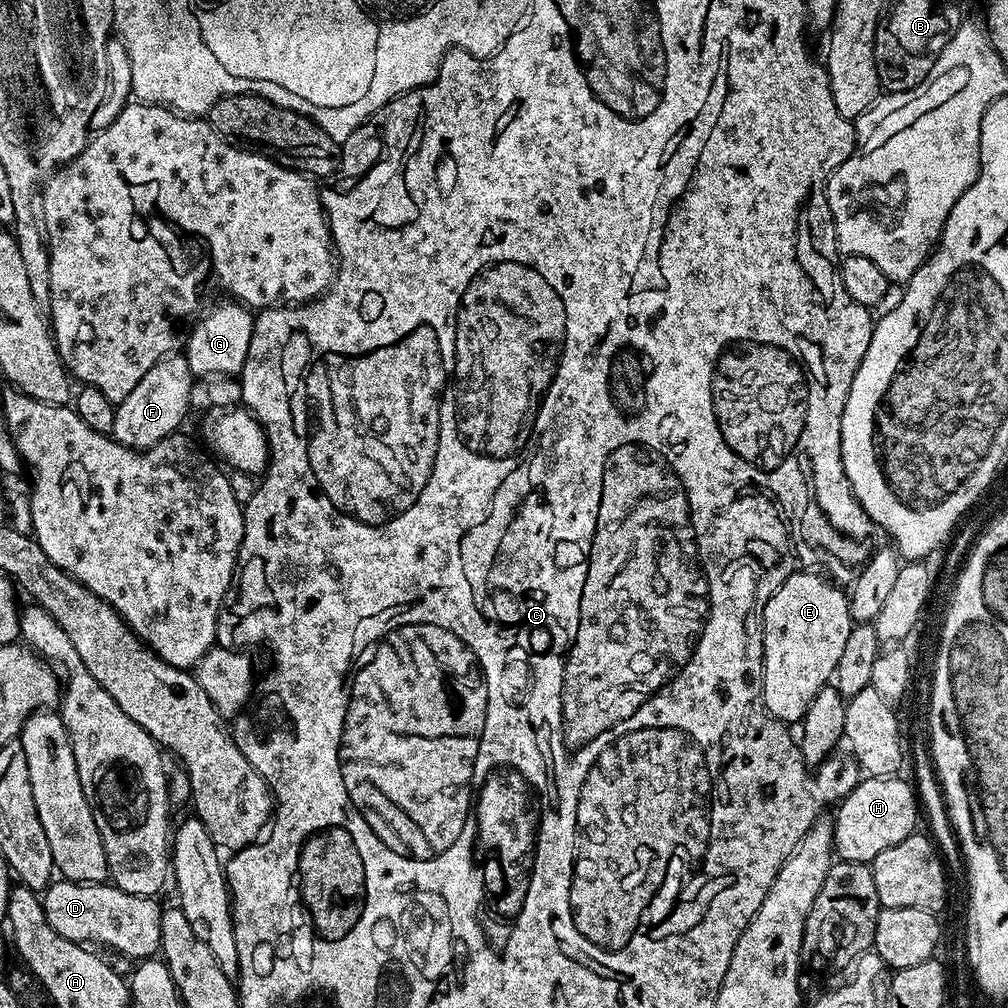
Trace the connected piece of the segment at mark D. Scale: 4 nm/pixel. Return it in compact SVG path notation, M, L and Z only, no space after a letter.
M63 878L57 879L55 883L51 885L43 893L42 903L44 905L44 913L48 919L48 925L57 932L62 938L72 940L75 944L84 946L87 945L87 940L93 940L96 944L105 944L108 948L113 948L116 952L121 952L124 956L133 956L133 961L139 962L145 958L152 958L160 952L160 913L162 911L161 905L156 905L157 901L151 896L139 896L138 894L126 894L126 890L117 888L115 884L111 882L101 882L99 884L76 884L73 880L66 880Z

